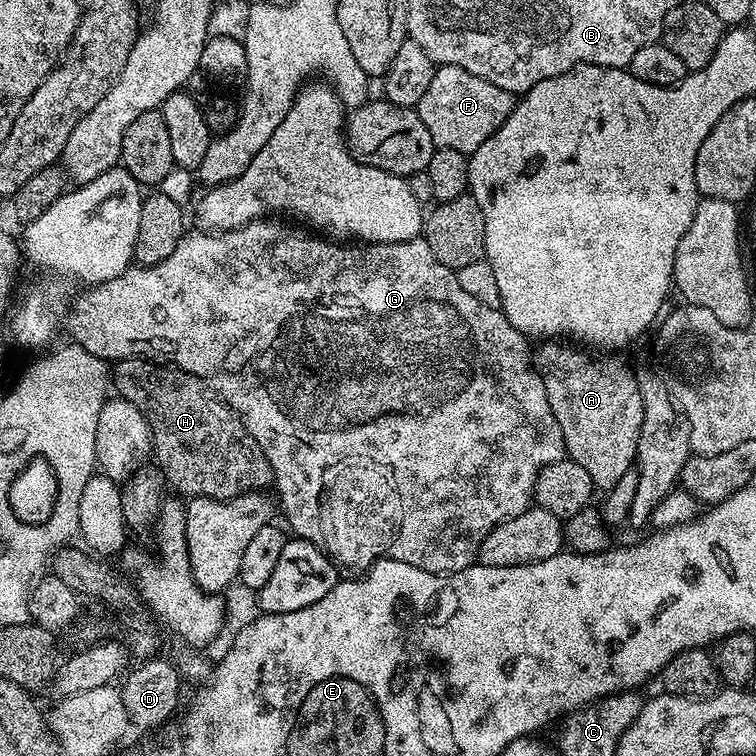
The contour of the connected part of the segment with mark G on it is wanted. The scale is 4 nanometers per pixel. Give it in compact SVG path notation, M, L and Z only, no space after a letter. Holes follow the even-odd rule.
M279 219L252 220L229 232L189 231L178 246L174 246L170 258L162 258L157 264L130 266L118 278L81 291L84 293L77 298L72 313L66 316L66 328L68 324L68 332L72 335L69 337L105 362L155 358L206 381L239 416L254 442L262 446L262 454L266 454L272 467L274 489L280 495L280 504L288 519L287 527L292 527L299 539L315 544L341 569L349 568L352 571L349 573L364 574L378 560L404 558L404 562L418 566L418 570L437 574L466 570L477 563L482 542L494 526L533 507L540 471L566 456L562 426L558 426L558 418L554 418L554 410L550 410L550 398L546 398L546 386L536 371L530 348L528 352L529 337L523 336L500 308L482 306L482 302L462 290L455 271L438 262L434 250L430 250L422 238L389 244L364 242L359 246L341 246L303 227L291 228L276 220ZM416 468L420 470L418 484L404 490L400 482L408 480L400 478L416 476Z

